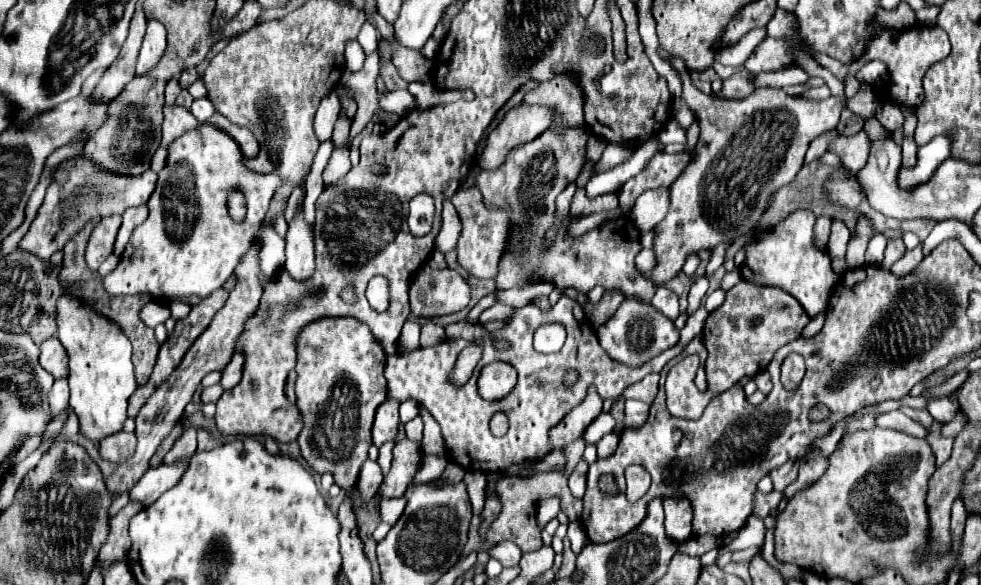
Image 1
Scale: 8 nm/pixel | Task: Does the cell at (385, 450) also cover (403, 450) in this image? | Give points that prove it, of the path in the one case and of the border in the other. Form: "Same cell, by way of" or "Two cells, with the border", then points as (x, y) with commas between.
Two cells, with the border (385, 476), (388, 476), (388, 473), (392, 468), (392, 449), (395, 445), (395, 441)

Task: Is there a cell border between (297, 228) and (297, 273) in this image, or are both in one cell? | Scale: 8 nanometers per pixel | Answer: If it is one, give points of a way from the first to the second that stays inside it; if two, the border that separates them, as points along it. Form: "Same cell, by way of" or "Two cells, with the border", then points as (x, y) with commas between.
Same cell, by way of (300, 253)

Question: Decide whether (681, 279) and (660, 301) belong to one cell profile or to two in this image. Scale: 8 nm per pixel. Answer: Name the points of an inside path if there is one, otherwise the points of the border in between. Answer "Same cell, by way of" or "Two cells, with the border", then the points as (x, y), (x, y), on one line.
Two cells, with the border (665, 285), (668, 289), (674, 291), (674, 293), (676, 293), (676, 295), (678, 295), (679, 297), (679, 314)

